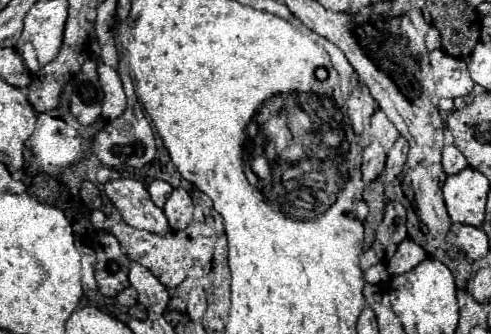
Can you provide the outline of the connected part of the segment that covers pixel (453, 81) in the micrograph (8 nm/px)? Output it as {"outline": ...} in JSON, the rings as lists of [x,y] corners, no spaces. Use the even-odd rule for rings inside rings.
{"outline":[[[444,56],[440,64],[432,68],[432,78],[436,82],[436,94],[442,98],[466,98],[474,88],[468,64],[452,56]]]}

